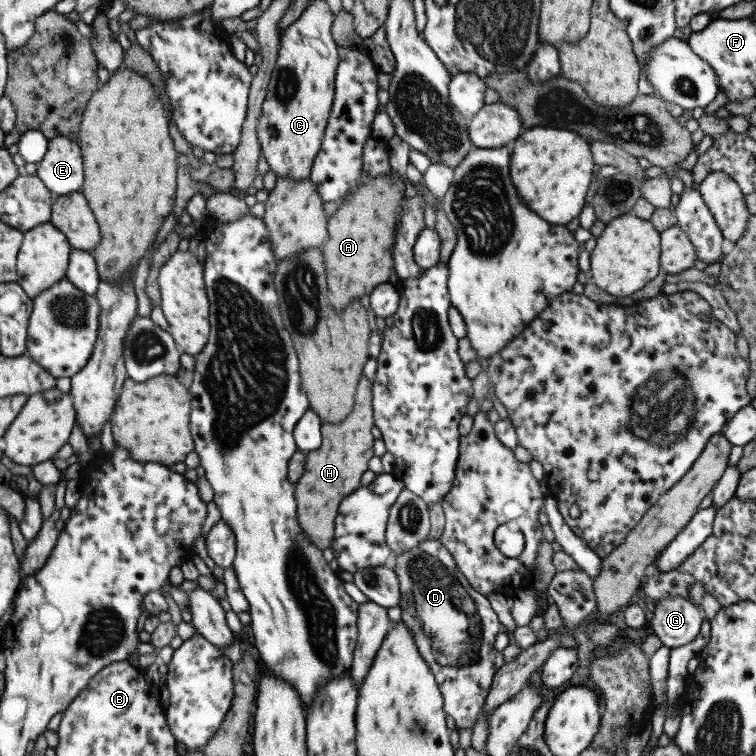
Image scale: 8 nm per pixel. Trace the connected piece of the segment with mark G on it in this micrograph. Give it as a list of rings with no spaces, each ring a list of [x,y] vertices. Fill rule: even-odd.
[[[669,596],[655,602],[654,607],[648,623],[649,632],[658,636],[666,648],[691,643],[705,621],[700,615],[700,608],[688,597]]]

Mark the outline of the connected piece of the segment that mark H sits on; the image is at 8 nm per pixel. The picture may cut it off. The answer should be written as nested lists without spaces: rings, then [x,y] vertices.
[[[363,374],[355,392],[352,412],[340,424],[322,424],[321,445],[313,451],[306,452],[303,475],[294,484],[297,519],[312,544],[321,551],[332,544],[335,535],[335,518],[341,500],[361,486],[361,476],[368,470],[368,461],[374,456],[372,385],[368,377]]]

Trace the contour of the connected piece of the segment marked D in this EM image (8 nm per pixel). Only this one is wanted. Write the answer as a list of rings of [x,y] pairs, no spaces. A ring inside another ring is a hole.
[[[421,540],[418,546],[397,556],[393,569],[399,578],[402,622],[410,629],[420,654],[434,673],[443,696],[444,712],[454,718],[458,730],[472,728],[494,675],[505,663],[503,651],[495,647],[496,635],[503,624],[487,595],[472,588],[439,540]]]

